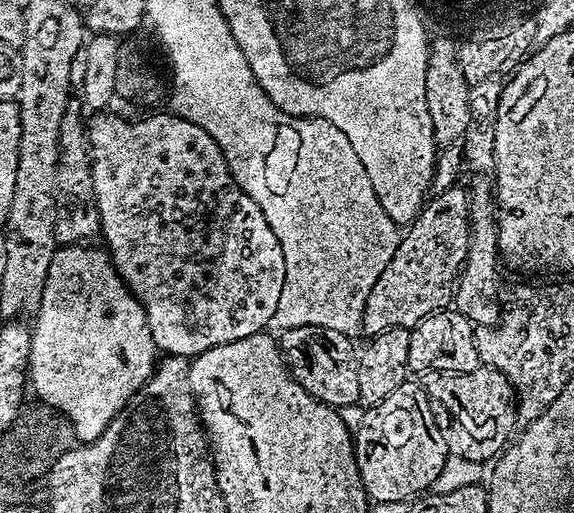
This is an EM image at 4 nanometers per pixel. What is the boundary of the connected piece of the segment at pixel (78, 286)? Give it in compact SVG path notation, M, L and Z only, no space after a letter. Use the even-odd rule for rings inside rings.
M80 245L78 247L60 246L56 250L53 261L49 265L49 273L47 274L47 284L43 290L43 296L39 302L39 310L37 318L39 320L33 323L32 334L32 351L31 364L29 372L29 383L34 389L38 397L44 404L55 407L72 423L75 430L76 440L80 444L86 445L94 442L95 439L101 437L101 433L105 433L105 429L119 415L119 412L124 410L134 400L137 392L146 385L151 377L151 372L157 366L157 348L151 330L147 324L147 314L145 309L139 304L131 290L123 283L119 272L115 269L115 264L111 262L111 256L106 250L98 251L98 246L95 245Z

